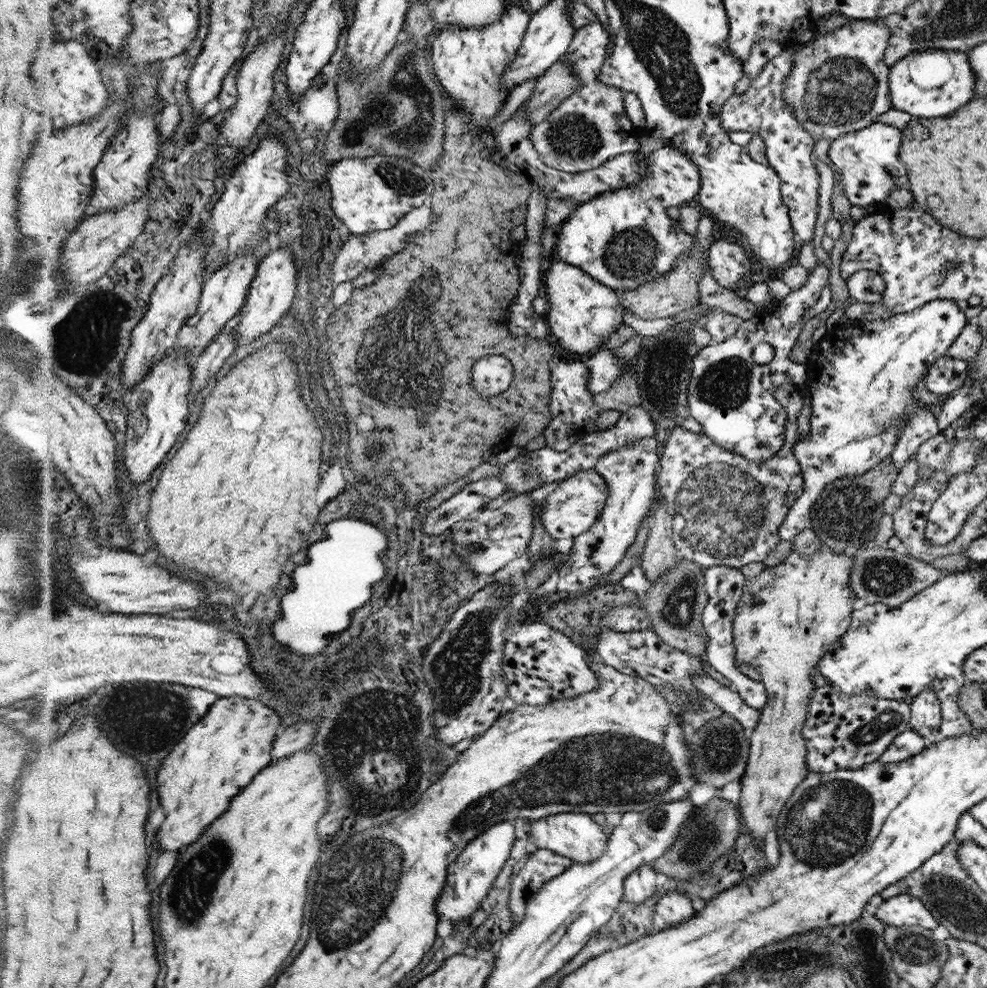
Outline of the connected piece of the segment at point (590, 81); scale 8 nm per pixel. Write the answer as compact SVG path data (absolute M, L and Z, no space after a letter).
M595 16L595 21L576 28L572 44L568 48L568 52L561 58L570 62L573 68L574 76L581 79L581 86L578 87L574 94L571 94L564 103L556 110L553 110L542 122L533 125L530 140L532 140L535 151L544 161L546 166L569 173L582 173L592 169L598 169L606 162L618 157L621 154L638 151L638 137L641 132L630 122L628 118L624 97L626 91L606 86L602 82L598 82L598 75L602 65L607 59L607 48L610 40L609 34L602 28L602 23Z

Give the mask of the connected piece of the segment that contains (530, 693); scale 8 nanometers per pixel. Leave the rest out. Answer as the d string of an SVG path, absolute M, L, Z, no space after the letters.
M516 621L507 633L506 678L509 694L507 701L516 705L540 706L551 700L574 698L592 692L599 683L598 675L590 668L586 652L572 644L568 636L546 625L543 621Z

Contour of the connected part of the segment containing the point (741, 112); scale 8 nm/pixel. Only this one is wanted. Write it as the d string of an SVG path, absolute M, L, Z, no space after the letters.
M784 47L780 54L769 60L758 77L748 89L740 94L733 94L721 110L721 127L728 132L746 131L763 138L768 150L769 165L774 167L782 178L781 195L789 207L798 238L810 242L814 236L814 224L818 216L818 172L812 164L813 136L797 122L793 110L785 102L785 83L794 66L794 53Z

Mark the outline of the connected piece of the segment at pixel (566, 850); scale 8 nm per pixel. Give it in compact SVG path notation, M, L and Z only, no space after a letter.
M558 813L539 819L530 824L530 840L538 848L556 851L557 854L572 858L574 863L592 862L600 858L608 848L609 838L604 828L598 826L590 815L583 813Z

